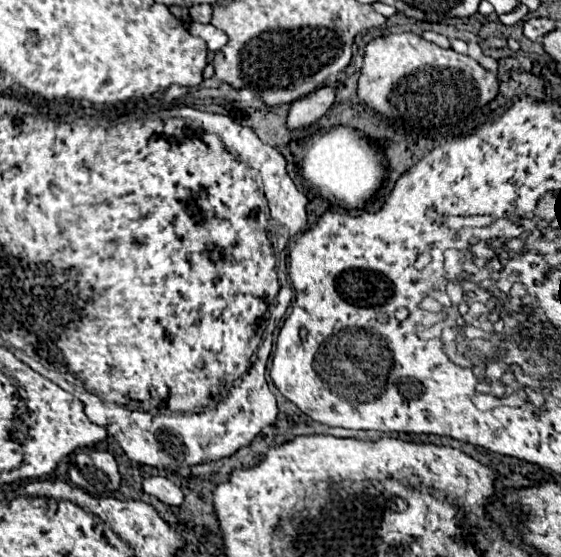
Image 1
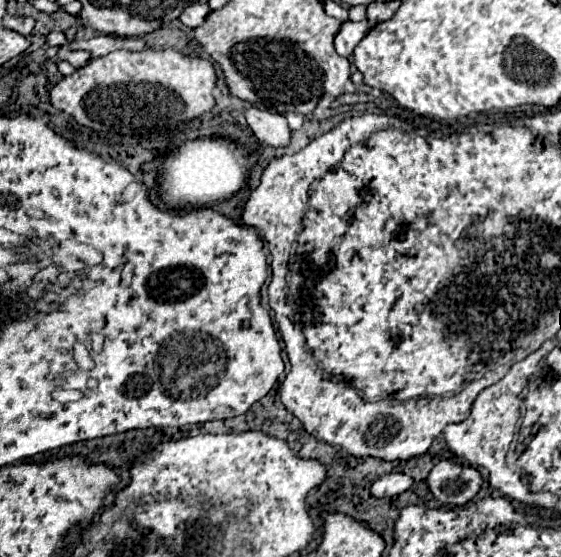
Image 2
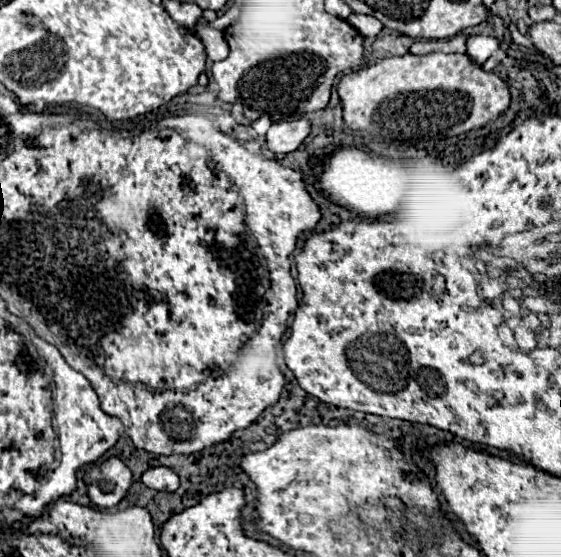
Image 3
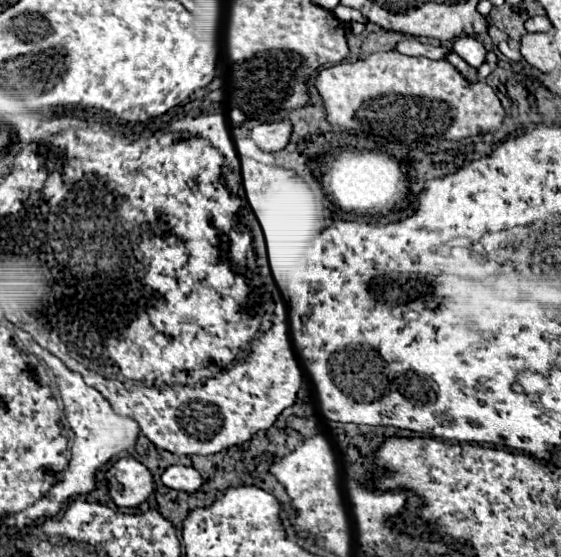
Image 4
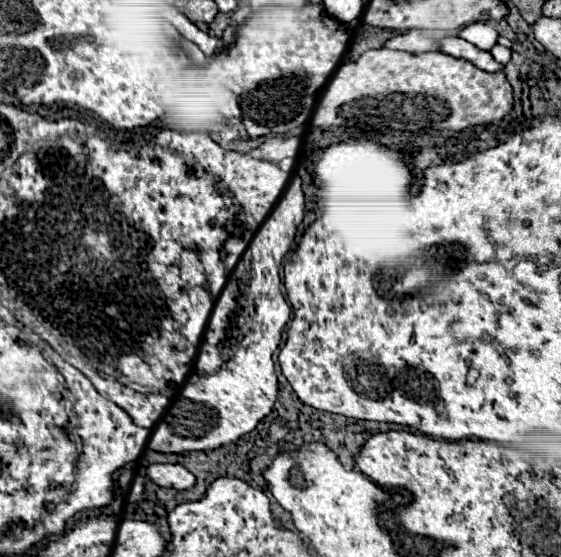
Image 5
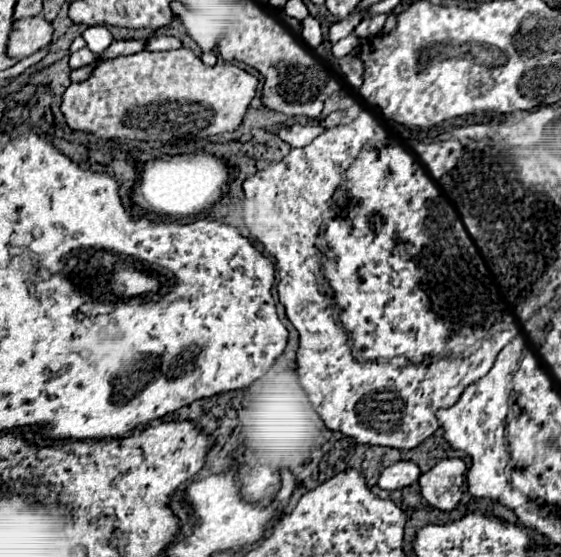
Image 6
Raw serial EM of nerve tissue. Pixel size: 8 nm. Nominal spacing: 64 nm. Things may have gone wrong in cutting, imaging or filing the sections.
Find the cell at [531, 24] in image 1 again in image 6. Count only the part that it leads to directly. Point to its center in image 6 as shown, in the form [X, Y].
[29, 6]

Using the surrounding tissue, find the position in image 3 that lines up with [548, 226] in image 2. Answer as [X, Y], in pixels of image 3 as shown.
[19, 221]

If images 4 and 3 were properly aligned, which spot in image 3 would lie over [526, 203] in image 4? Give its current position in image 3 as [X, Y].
[529, 203]

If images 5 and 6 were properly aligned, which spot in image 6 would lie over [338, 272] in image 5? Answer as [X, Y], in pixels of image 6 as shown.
[215, 266]

